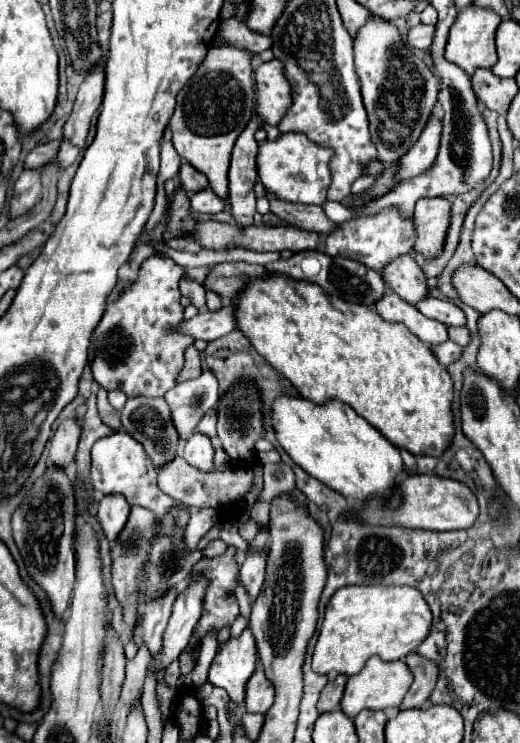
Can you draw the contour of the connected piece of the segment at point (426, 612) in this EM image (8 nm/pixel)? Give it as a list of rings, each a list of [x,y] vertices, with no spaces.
[[[346,586],[346,588],[340,588],[336,590],[336,594],[330,598],[326,606],[324,624],[320,628],[320,636],[314,648],[314,656],[312,656],[312,670],[318,674],[338,672],[344,676],[352,676],[362,670],[362,666],[366,664],[370,656],[380,656],[386,662],[400,660],[406,654],[410,654],[414,646],[394,640],[396,632],[406,628],[406,621],[421,621],[421,619],[432,628],[432,612],[416,588],[410,588],[410,586],[388,586],[388,588],[386,586]]]

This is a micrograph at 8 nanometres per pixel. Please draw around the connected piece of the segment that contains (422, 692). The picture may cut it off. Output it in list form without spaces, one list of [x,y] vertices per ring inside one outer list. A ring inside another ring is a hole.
[[[410,654],[406,656],[406,666],[410,668],[414,682],[408,690],[408,694],[404,696],[402,704],[398,706],[398,710],[408,710],[408,708],[422,708],[428,704],[428,698],[434,690],[436,684],[436,666],[432,666],[432,662],[424,662],[424,658],[420,658],[418,654]]]

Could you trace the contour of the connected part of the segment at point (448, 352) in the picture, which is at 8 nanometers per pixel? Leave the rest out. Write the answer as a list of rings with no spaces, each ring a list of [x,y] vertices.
[[[446,340],[446,342],[442,342],[442,344],[432,346],[432,352],[434,352],[436,360],[438,360],[442,366],[448,366],[448,364],[452,364],[454,360],[460,358],[462,348],[456,346],[452,340]]]

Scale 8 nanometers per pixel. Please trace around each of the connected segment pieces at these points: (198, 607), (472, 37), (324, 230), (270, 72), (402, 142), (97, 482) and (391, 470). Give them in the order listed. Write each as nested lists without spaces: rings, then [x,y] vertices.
[[[198,574],[188,584],[188,588],[178,592],[176,602],[172,606],[168,628],[164,632],[164,654],[160,654],[160,658],[154,658],[150,664],[154,672],[160,670],[160,666],[168,666],[172,660],[176,660],[184,652],[202,616],[202,600],[204,600],[206,588],[208,588],[208,580],[202,574]]]
[[[468,6],[460,10],[456,22],[450,28],[444,58],[460,66],[468,76],[472,76],[476,68],[492,68],[498,62],[496,46],[494,46],[494,32],[500,22],[502,22],[500,16],[492,14],[492,10],[480,10],[478,6]]]
[[[266,192],[266,198],[270,202],[270,212],[276,214],[286,224],[292,224],[302,230],[312,230],[318,234],[330,234],[336,228],[336,224],[328,222],[322,206],[286,202],[276,198],[272,192]]]
[[[270,60],[254,70],[256,78],[256,114],[270,126],[278,126],[278,120],[292,104],[288,80],[284,78],[280,62]]]
[[[372,16],[354,38],[354,64],[362,86],[362,98],[370,120],[378,160],[388,168],[404,156],[424,130],[438,102],[440,78],[406,44],[402,32],[380,16]]]
[[[116,430],[114,434],[104,436],[94,444],[92,448],[92,486],[102,496],[122,494],[130,506],[142,506],[156,514],[164,514],[164,510],[170,510],[172,506],[184,506],[168,498],[156,486],[156,468],[150,456],[140,446],[140,442],[136,442],[124,430]]]
[[[280,394],[274,398],[270,412],[272,428],[282,450],[316,480],[344,498],[352,496],[354,502],[364,502],[368,494],[384,494],[390,506],[396,502],[392,498],[392,482],[404,472],[400,452],[348,404],[336,398],[314,404],[300,394]]]

